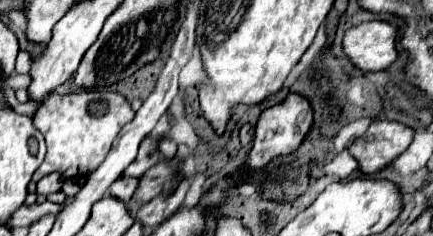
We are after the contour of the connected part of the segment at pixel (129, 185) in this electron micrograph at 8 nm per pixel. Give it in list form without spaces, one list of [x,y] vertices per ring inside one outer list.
[[[121,175],[121,177],[111,185],[109,191],[111,191],[113,197],[117,197],[117,199],[129,203],[131,197],[133,197],[133,193],[137,191],[137,187],[139,187],[139,179],[131,179],[131,177]]]

